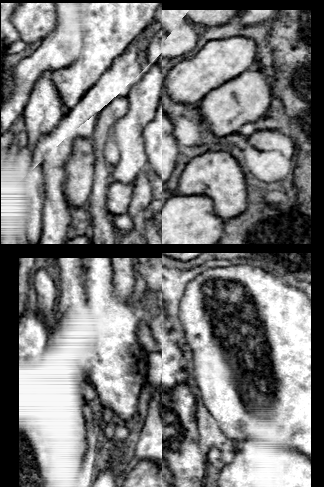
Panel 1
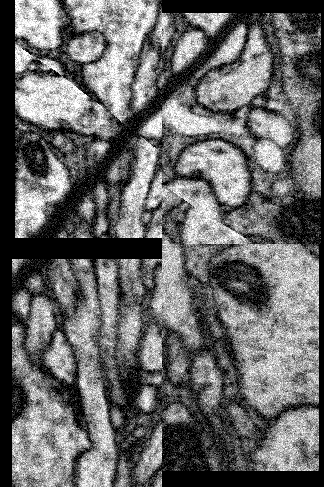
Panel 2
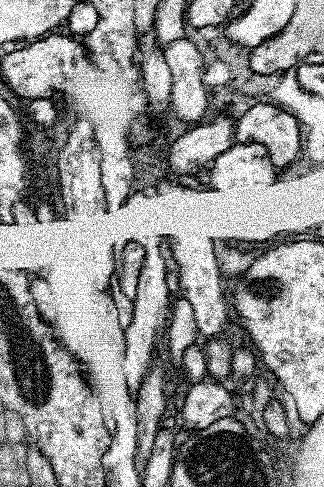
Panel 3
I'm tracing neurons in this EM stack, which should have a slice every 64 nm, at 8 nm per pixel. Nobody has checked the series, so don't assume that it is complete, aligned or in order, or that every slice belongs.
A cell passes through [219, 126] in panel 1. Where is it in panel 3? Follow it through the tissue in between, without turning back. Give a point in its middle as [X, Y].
[280, 51]

